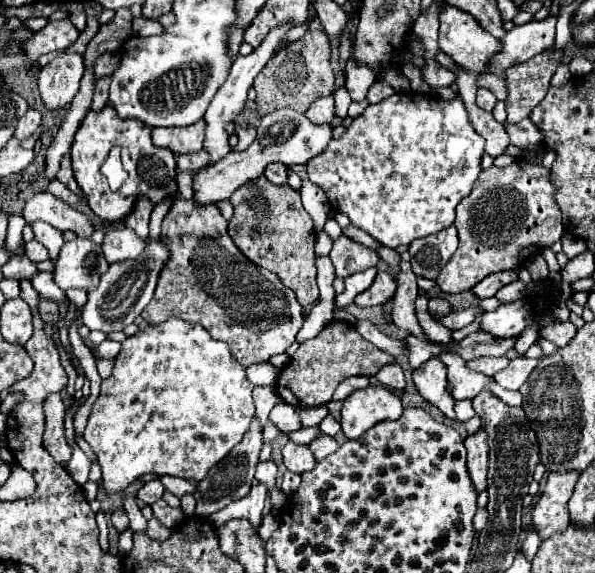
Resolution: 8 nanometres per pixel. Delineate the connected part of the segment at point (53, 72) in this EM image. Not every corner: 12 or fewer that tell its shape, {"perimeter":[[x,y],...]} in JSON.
{"perimeter":[[60,52],[38,76],[42,104],[72,102],[84,76],[80,54]]}

